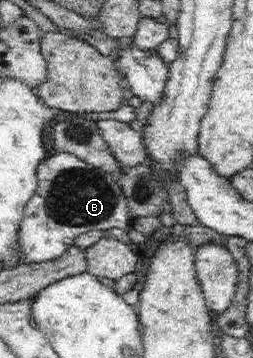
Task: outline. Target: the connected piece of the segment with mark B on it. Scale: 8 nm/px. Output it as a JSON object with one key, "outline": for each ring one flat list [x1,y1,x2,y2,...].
{"outline":[[56,151,52,156,43,159,37,166,38,186,25,206,23,217,20,221,17,238,20,245,20,263,45,263,60,258,69,247,74,246,73,240,85,232,103,230,106,232,113,227,127,229,135,217,127,206,125,194,119,185,117,176,105,170,89,165,71,153]]}

